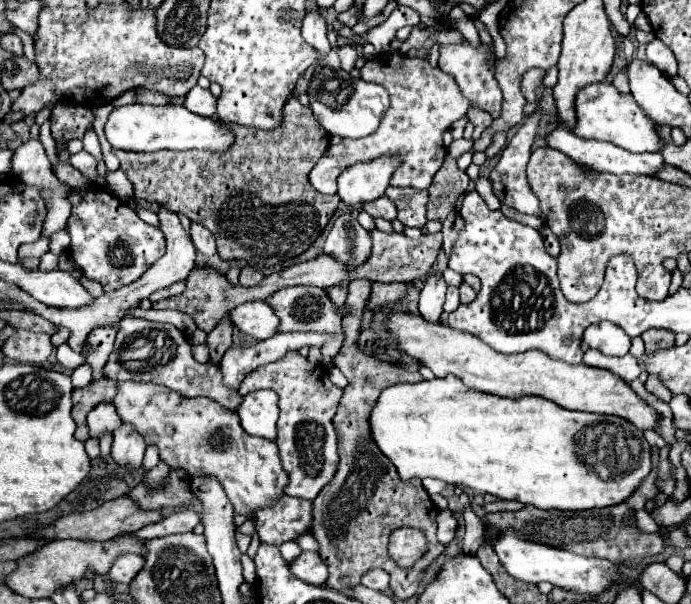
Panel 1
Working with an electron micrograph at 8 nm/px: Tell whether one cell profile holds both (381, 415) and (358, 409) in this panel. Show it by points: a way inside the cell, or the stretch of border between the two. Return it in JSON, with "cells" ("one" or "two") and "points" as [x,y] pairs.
{"cells":"two","points":[[396,468],[390,459],[378,449],[378,446],[372,439],[369,426],[370,413],[384,389],[400,383],[417,383],[423,380]]}

